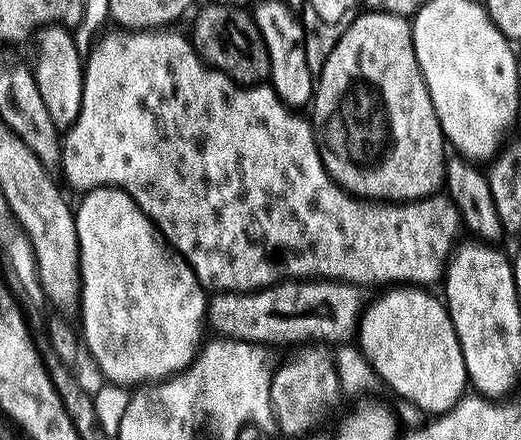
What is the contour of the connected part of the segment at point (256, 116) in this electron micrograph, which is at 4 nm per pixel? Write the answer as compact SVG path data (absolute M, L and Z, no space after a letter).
M175 30L114 31L104 31L90 45L91 53L86 53L83 65L81 108L70 128L61 136L59 168L67 179L68 189L76 188L76 193L79 194L89 192L92 188L105 187L120 188L128 192L133 202L137 202L137 206L141 206L145 215L155 223L164 240L185 258L185 262L203 283L204 289L215 292L251 292L276 283L280 278L345 280L360 286L387 286L392 282L402 282L407 286L431 286L434 280L436 283L442 277L455 241L460 239L459 232L461 233L459 208L450 196L436 194L402 202L368 200L354 196L346 192L325 170L310 119L283 104L281 98L266 83L244 86L230 80L224 72L210 68L184 33L182 36L179 32L171 32Z

